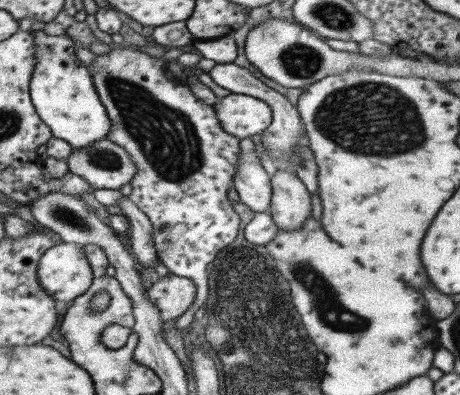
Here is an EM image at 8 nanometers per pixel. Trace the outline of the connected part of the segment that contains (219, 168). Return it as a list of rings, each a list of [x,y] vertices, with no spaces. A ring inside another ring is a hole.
[[[125,44],[123,48],[115,50],[108,49],[106,54],[94,55],[94,59],[90,62],[90,65],[88,65],[87,68],[94,88],[96,89],[96,93],[98,93],[98,98],[102,105],[104,105],[106,115],[108,115],[111,123],[107,140],[117,144],[117,146],[120,146],[123,150],[126,150],[126,153],[130,156],[130,159],[136,168],[134,178],[132,178],[133,180],[131,181],[132,188],[130,188],[130,190],[132,192],[130,192],[126,198],[131,203],[134,203],[134,205],[140,209],[140,212],[148,217],[148,221],[150,221],[153,228],[151,235],[157,259],[166,267],[168,272],[179,277],[189,278],[196,287],[196,294],[194,295],[192,306],[174,320],[174,327],[181,330],[182,328],[193,324],[192,320],[194,312],[203,305],[202,302],[205,302],[207,298],[207,264],[213,262],[213,259],[218,255],[218,252],[224,248],[224,246],[228,246],[228,244],[234,240],[234,237],[238,232],[239,218],[232,208],[232,203],[228,200],[227,192],[229,189],[233,188],[232,176],[234,176],[234,172],[236,172],[239,162],[240,148],[238,139],[222,131],[216,115],[214,115],[214,109],[212,109],[212,106],[205,104],[198,98],[194,97],[194,94],[192,94],[184,82],[172,81],[164,77],[163,64],[166,65],[161,59],[154,58],[148,54],[136,51],[135,49],[130,50],[126,48]]]

